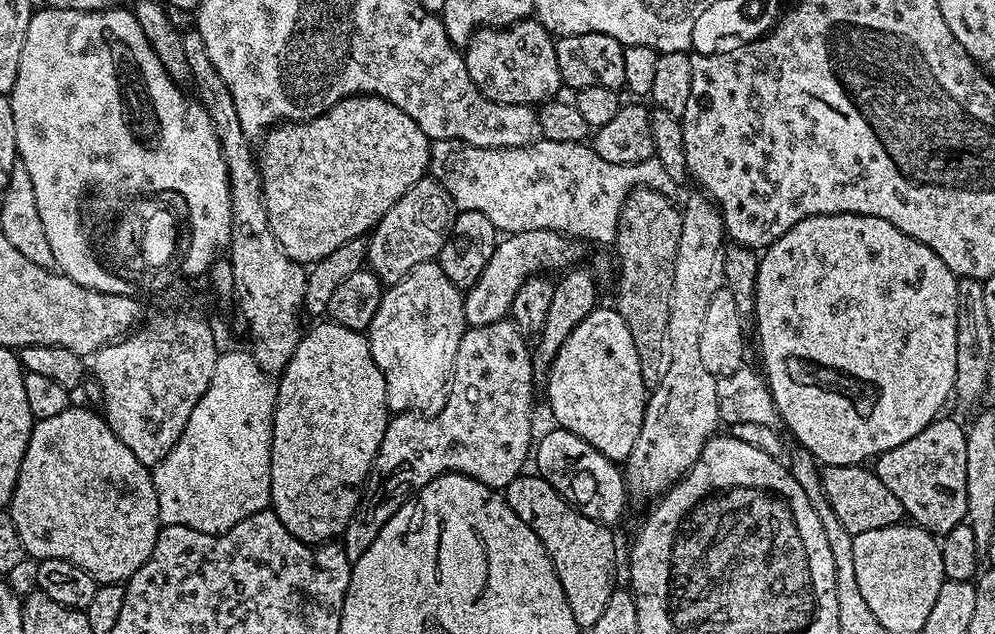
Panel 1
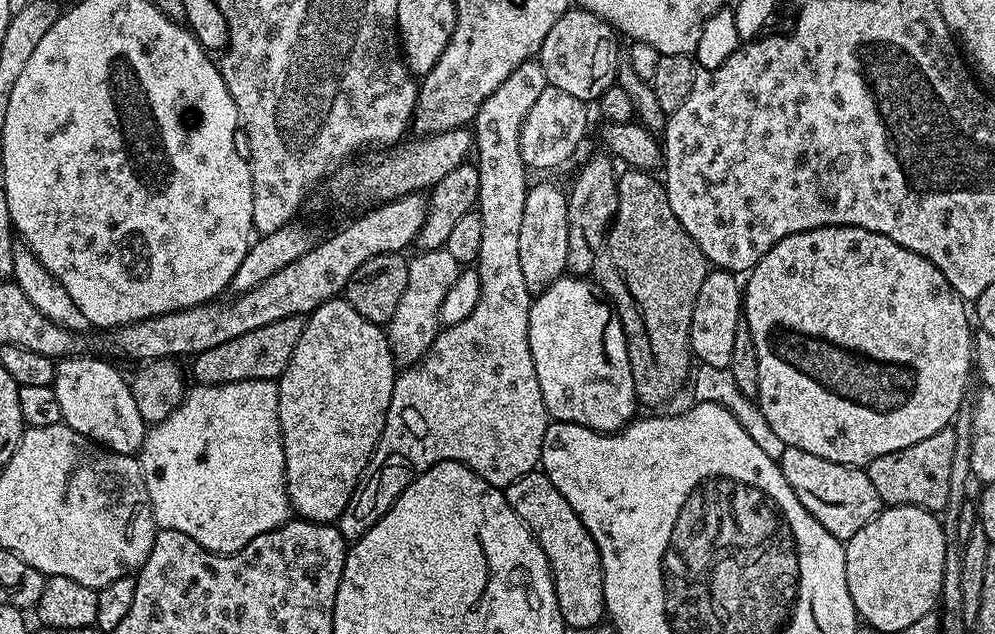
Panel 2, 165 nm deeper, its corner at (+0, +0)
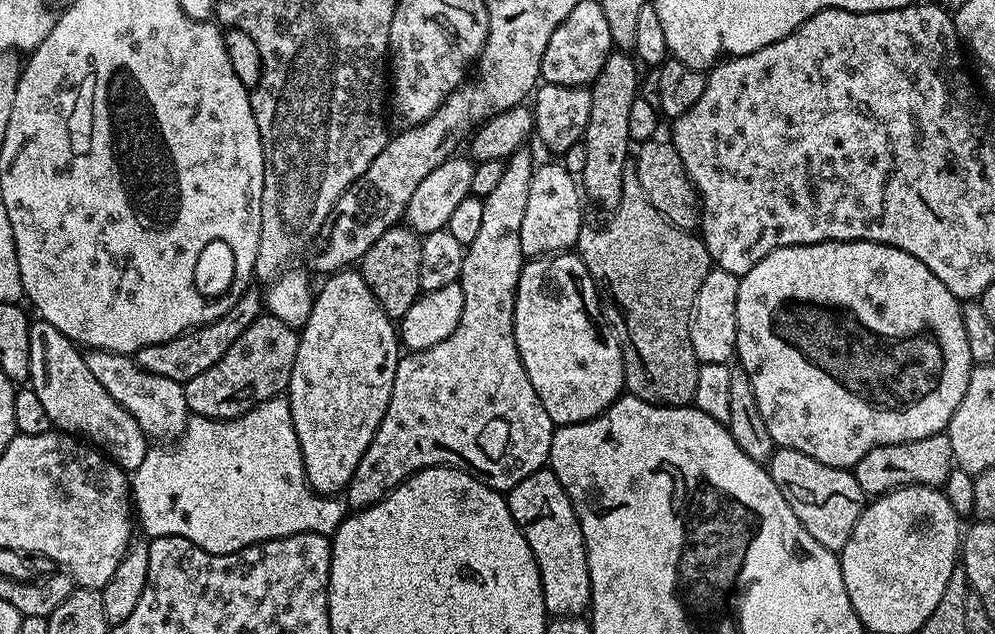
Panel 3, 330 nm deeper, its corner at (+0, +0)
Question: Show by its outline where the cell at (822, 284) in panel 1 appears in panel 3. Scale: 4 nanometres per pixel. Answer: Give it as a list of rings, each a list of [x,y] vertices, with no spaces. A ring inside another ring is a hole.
[[[827,240],[817,244],[795,244],[789,248],[775,248],[762,262],[758,262],[745,276],[740,277],[736,303],[736,355],[739,367],[754,386],[758,411],[770,430],[773,445],[798,450],[826,466],[855,469],[856,464],[870,450],[887,444],[914,442],[918,438],[939,436],[947,429],[954,410],[966,394],[973,370],[970,350],[966,343],[966,326],[962,326],[961,301],[914,254],[898,250],[889,244],[869,240]]]

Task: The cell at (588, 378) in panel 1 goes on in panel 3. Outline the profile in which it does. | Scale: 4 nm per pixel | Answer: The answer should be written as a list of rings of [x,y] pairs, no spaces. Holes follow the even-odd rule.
[[[575,251],[557,252],[546,256],[538,256],[529,259],[520,270],[518,286],[516,287],[516,301],[514,302],[514,342],[518,346],[518,354],[522,358],[522,366],[530,378],[530,386],[538,394],[542,406],[546,406],[546,414],[550,414],[553,425],[581,424],[587,420],[593,420],[595,416],[601,416],[614,401],[625,391],[624,363],[622,362],[622,350],[615,332],[608,327],[600,306],[600,295],[596,292],[596,284],[590,278],[590,270],[586,270],[584,259]]]

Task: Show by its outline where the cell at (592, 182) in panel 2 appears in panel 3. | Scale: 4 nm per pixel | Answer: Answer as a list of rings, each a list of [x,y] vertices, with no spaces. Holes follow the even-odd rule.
[[[613,52],[608,56],[603,64],[602,70],[593,80],[590,91],[592,101],[590,102],[590,122],[586,122],[586,130],[584,131],[583,142],[586,148],[586,166],[582,175],[582,192],[589,201],[593,200],[596,204],[608,204],[607,206],[615,206],[622,198],[622,190],[624,189],[624,181],[626,173],[626,158],[630,156],[631,140],[629,138],[629,112],[631,103],[637,99],[638,92],[638,69],[635,59],[627,53]]]

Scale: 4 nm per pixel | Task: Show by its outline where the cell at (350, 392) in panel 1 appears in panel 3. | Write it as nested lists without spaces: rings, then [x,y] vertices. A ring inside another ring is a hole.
[[[341,270],[333,272],[325,280],[328,281],[321,288],[318,288],[318,291],[315,293],[312,309],[310,310],[310,318],[304,323],[304,327],[299,329],[298,354],[294,358],[294,370],[290,374],[286,395],[290,406],[290,414],[294,418],[294,430],[300,439],[300,449],[302,450],[308,484],[313,490],[319,492],[321,496],[331,496],[343,493],[347,489],[348,483],[354,478],[354,470],[358,466],[358,462],[362,462],[362,454],[366,454],[366,450],[370,446],[370,442],[374,438],[382,418],[386,414],[386,406],[390,406],[390,394],[394,390],[394,374],[398,370],[398,362],[402,355],[402,345],[397,325],[382,310],[382,306],[378,306],[378,298],[374,298],[370,286],[366,286],[366,282],[360,276],[359,271]]]

